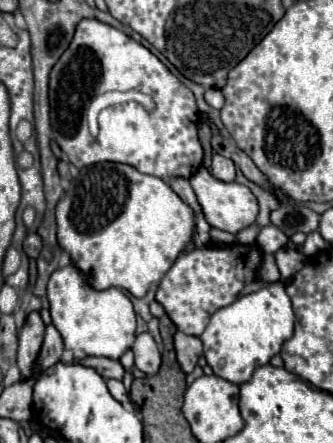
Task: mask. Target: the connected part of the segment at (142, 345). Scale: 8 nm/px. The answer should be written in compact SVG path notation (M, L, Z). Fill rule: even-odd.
M142 332L136 336L132 352L134 352L134 366L138 370L142 370L148 376L158 372L162 356L160 356L160 350L158 350L154 338L150 336L150 332Z

